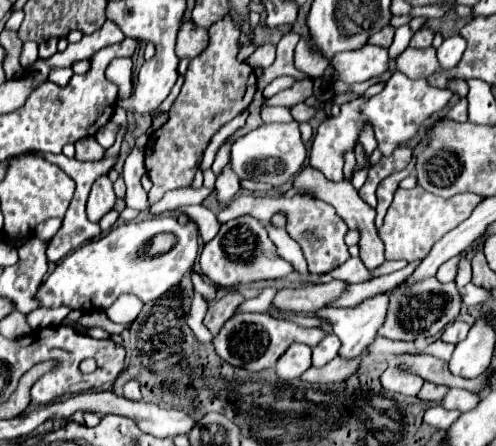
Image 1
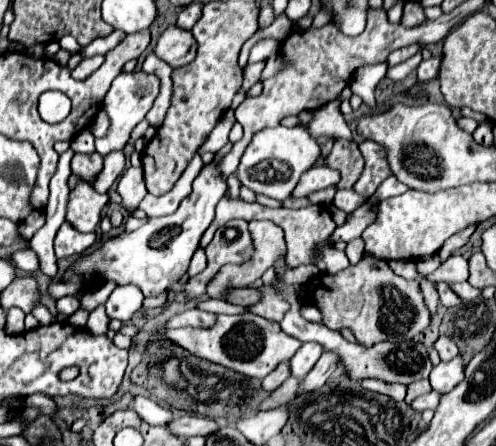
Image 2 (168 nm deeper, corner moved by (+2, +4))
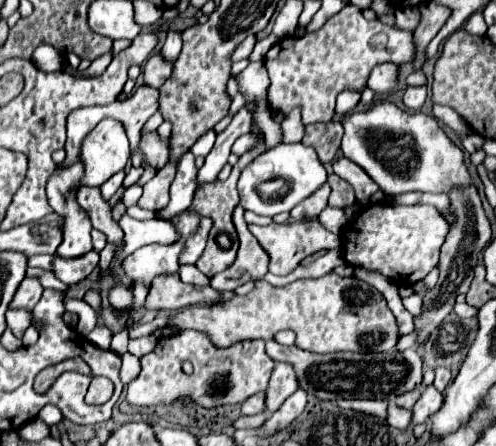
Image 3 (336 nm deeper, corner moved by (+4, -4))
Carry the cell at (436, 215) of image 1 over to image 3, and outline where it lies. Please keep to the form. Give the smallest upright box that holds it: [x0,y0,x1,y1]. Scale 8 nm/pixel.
[342,204,448,286]

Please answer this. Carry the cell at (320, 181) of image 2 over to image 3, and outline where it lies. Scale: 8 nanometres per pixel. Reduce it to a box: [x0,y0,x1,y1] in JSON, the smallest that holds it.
[290,184,330,220]

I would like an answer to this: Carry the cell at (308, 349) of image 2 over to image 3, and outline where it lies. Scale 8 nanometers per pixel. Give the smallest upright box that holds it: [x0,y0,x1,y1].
[266,362,298,412]

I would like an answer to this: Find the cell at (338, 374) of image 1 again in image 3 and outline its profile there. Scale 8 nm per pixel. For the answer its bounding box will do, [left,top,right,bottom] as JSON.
[232,412,266,428]

